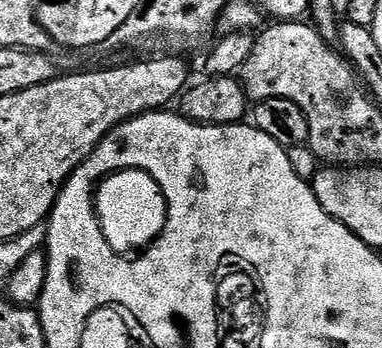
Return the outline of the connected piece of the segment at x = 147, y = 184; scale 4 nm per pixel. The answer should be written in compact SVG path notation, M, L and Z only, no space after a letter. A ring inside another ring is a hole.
M121 170L109 175L98 185L95 201L104 238L117 253L129 254L148 246L165 227L166 197L145 170Z

